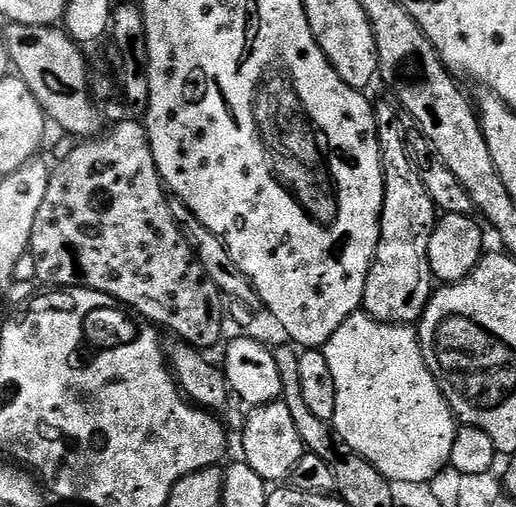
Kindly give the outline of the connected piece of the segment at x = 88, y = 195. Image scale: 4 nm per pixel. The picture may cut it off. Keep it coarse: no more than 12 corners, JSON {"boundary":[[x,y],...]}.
{"boundary":[[143,121],[54,166],[28,250],[201,352],[226,327]]}

